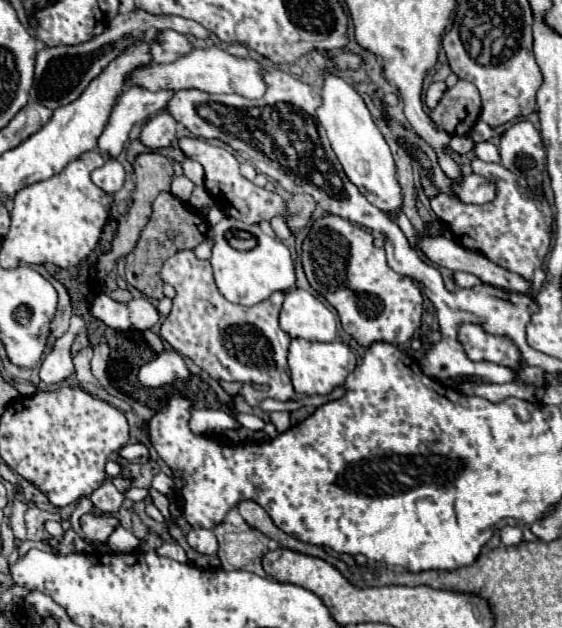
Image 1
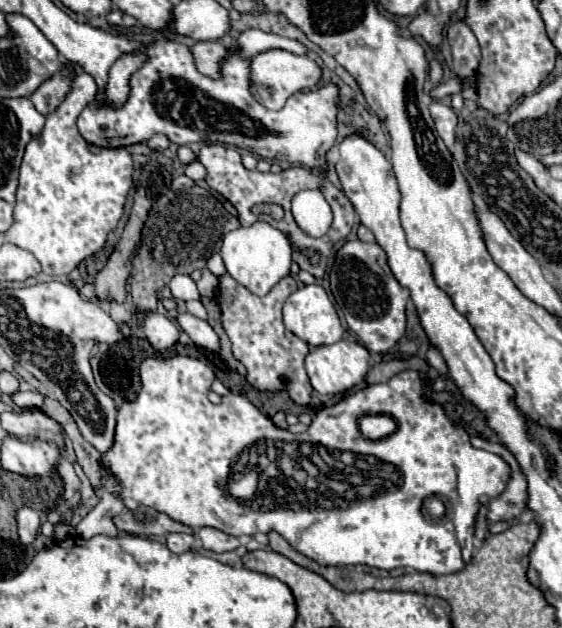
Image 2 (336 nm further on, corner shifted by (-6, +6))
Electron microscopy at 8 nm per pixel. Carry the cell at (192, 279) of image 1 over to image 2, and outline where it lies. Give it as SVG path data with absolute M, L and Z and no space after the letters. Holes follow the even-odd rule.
M225 273L219 277L215 301L221 309L221 325L233 345L233 357L241 361L247 369L247 383L259 391L279 391L283 387L281 379L287 377L291 379L291 399L299 405L309 405L313 387L303 367L303 359L309 347L305 341L287 331L281 319L281 307L295 289L297 281L293 277L283 277L265 297L257 297L249 293L243 285L239 285L229 273Z

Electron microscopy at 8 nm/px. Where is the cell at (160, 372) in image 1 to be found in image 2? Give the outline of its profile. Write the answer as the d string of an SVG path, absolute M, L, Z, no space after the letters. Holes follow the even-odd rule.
M149 313L145 317L143 331L145 331L147 341L157 353L167 351L179 341L179 327L173 321L169 321L165 315L159 315L159 313Z

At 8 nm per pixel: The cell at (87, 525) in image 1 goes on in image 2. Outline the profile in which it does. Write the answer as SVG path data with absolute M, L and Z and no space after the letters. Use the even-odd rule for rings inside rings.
M141 507L135 511L123 511L115 515L115 527L123 533L139 535L139 537L151 537L151 535L169 535L169 533L193 533L191 527L177 523L169 519L167 515L151 509L151 507Z

